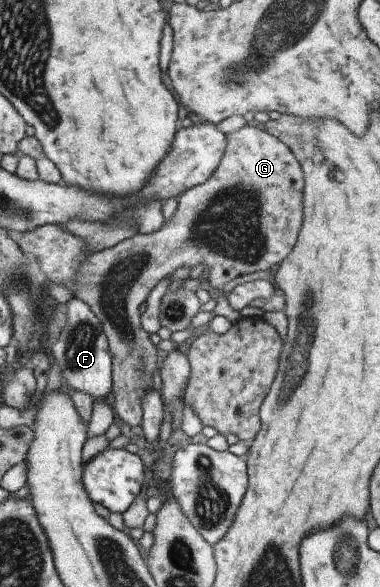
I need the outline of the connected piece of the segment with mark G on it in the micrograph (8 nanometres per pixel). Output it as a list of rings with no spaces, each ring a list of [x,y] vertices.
[[[252,124],[251,126],[244,125],[238,130],[234,130],[226,135],[226,141],[223,154],[221,155],[217,168],[207,177],[205,182],[195,185],[186,191],[183,191],[177,198],[177,207],[173,217],[170,220],[164,220],[163,226],[158,231],[152,233],[135,233],[132,237],[123,239],[121,242],[114,244],[112,247],[101,249],[89,255],[81,265],[78,266],[78,274],[76,275],[76,287],[74,288],[75,298],[83,301],[90,308],[90,311],[95,314],[101,323],[101,328],[105,333],[108,349],[111,355],[111,378],[112,389],[110,390],[110,401],[115,418],[120,418],[120,421],[128,426],[140,426],[142,423],[142,410],[140,405],[141,397],[145,391],[151,389],[151,375],[158,371],[156,360],[156,348],[149,341],[148,334],[142,329],[142,322],[140,321],[140,314],[137,313],[139,304],[146,300],[149,291],[165,276],[177,270],[180,266],[190,266],[195,264],[202,264],[204,266],[199,283],[205,285],[210,292],[216,292],[221,289],[221,286],[227,284],[229,280],[237,278],[242,274],[251,274],[251,272],[259,272],[259,270],[271,270],[276,267],[288,254],[291,252],[293,245],[296,243],[296,238],[299,229],[302,227],[302,220],[304,217],[304,210],[302,205],[302,192],[304,185],[303,172],[300,169],[297,159],[293,153],[274,136],[267,134],[260,125]]]

